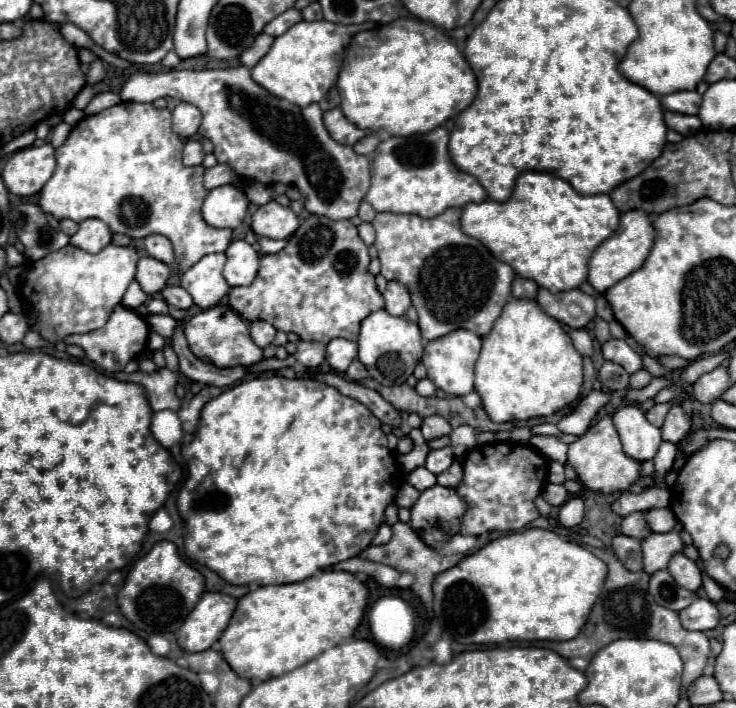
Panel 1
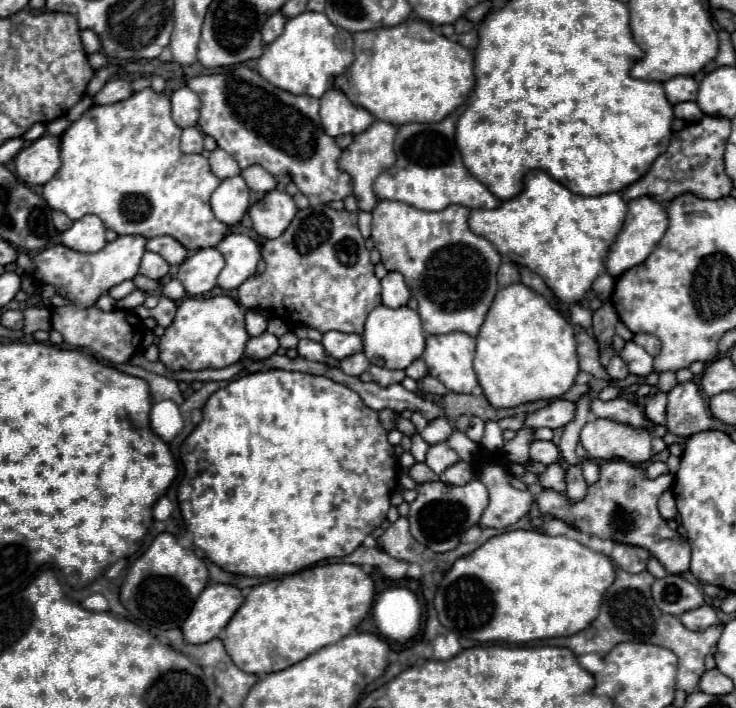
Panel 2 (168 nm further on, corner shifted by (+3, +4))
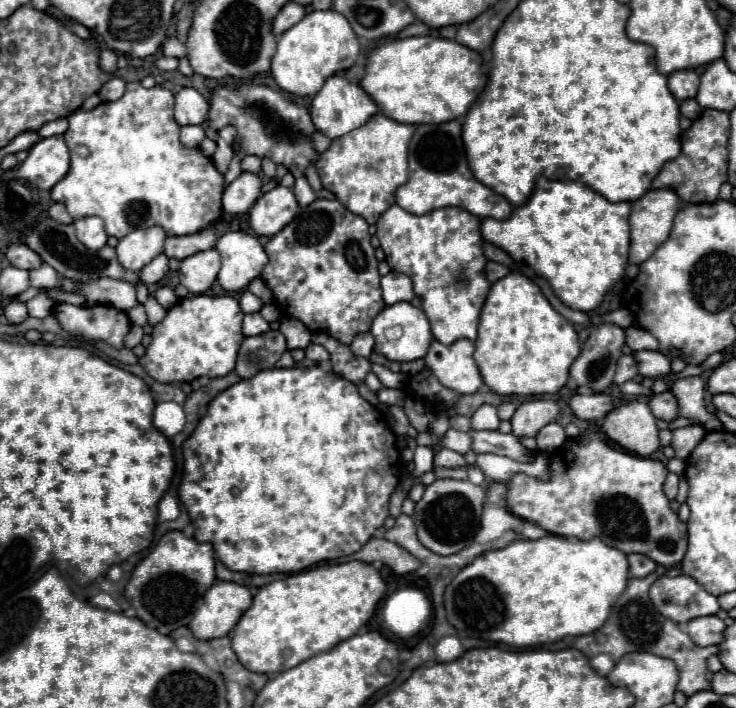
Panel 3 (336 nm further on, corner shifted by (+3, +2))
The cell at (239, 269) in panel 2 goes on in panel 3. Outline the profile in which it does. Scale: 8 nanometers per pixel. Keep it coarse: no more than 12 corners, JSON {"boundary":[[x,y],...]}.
{"boundary":[[226,232],[218,282],[244,290],[268,262],[258,238]]}

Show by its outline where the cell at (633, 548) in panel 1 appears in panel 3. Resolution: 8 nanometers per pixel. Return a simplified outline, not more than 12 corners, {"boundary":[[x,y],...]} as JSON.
{"boundary":[[628,554],[630,576],[644,578],[656,564],[644,554]]}

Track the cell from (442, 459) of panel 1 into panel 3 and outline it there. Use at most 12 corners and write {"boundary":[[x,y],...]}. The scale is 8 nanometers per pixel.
{"boundary":[[448,448],[434,454],[434,468],[466,466],[462,454]]}

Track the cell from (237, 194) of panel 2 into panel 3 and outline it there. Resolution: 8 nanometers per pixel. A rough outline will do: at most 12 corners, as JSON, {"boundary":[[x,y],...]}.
{"boundary":[[242,172],[224,190],[222,206],[242,216],[260,196],[260,176]]}

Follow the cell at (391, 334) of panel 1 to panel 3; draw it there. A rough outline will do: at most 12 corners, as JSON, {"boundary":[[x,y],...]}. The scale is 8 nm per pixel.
{"boundary":[[410,302],[386,306],[372,322],[374,352],[392,362],[424,358],[426,314]]}

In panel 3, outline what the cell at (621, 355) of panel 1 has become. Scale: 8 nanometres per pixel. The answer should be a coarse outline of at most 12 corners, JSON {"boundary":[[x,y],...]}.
{"boundary":[[634,352],[638,374],[662,378],[670,372],[670,360],[662,352]]}

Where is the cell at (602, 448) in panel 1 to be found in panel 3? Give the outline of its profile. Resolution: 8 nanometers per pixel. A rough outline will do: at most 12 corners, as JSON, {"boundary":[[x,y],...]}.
{"boundary":[[632,400],[600,430],[620,448],[648,458],[660,446],[656,418]]}

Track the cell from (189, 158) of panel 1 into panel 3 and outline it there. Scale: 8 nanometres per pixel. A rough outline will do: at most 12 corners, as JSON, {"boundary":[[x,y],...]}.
{"boundary":[[184,126],[180,142],[186,148],[198,148],[206,134],[202,126]]}

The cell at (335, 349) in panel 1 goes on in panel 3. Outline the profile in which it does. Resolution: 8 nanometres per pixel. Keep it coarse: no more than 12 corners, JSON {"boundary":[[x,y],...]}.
{"boundary":[[370,332],[358,334],[350,344],[352,354],[368,356],[374,348]]}

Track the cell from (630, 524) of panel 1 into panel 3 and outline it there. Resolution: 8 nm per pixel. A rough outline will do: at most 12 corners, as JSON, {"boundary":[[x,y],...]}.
{"boundary":[[600,432],[552,478],[508,482],[514,516],[666,568],[688,550],[662,462]]}

